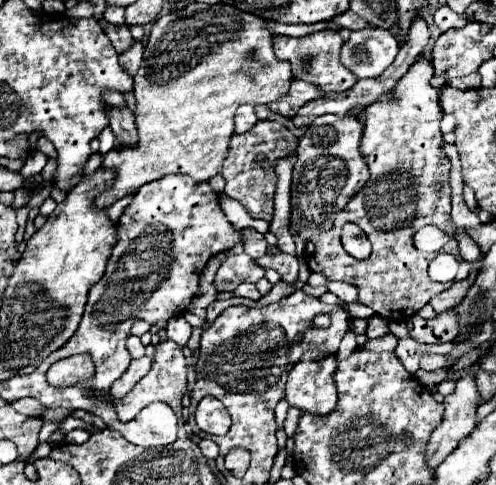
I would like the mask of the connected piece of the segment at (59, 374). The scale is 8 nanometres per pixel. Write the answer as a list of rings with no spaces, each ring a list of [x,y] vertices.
[[[88,355],[68,357],[62,361],[56,361],[48,373],[46,379],[54,387],[74,387],[80,383],[88,383],[94,379],[94,365]]]

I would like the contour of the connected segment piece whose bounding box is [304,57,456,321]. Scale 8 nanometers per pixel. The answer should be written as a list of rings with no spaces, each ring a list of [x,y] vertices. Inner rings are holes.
[[[418,57],[392,91],[364,109],[360,149],[370,169],[370,181],[348,201],[346,209],[338,211],[334,229],[316,233],[306,241],[304,259],[310,271],[322,273],[330,281],[352,283],[358,289],[358,303],[364,303],[380,317],[394,321],[406,321],[436,293],[450,287],[450,283],[434,283],[426,275],[434,253],[420,253],[412,243],[414,233],[424,225],[438,225],[444,233],[456,233],[450,219],[450,159],[442,149],[440,131],[444,111],[440,107],[438,91],[430,85],[432,77],[432,63]],[[346,221],[360,225],[370,237],[372,253],[368,259],[354,259],[344,251],[340,227]]]

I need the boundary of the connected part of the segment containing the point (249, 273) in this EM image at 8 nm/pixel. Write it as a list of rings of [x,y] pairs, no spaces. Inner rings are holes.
[[[240,253],[240,255],[230,255],[220,265],[214,277],[214,285],[218,293],[222,293],[222,291],[234,291],[240,283],[258,283],[262,277],[264,277],[264,269],[258,267],[252,261],[252,257]]]

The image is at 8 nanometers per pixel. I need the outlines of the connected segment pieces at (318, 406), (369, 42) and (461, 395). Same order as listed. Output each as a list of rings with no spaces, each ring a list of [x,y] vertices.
[[[304,353],[294,365],[286,383],[286,401],[304,413],[328,415],[336,405],[334,355]]]
[[[374,25],[350,31],[350,39],[342,45],[340,61],[358,79],[378,77],[398,55],[396,37]]]
[[[470,369],[466,377],[456,381],[452,395],[444,397],[444,419],[432,431],[426,447],[426,461],[430,467],[438,467],[462,439],[466,439],[476,429],[476,409],[480,405],[478,387],[474,381],[474,371]]]

